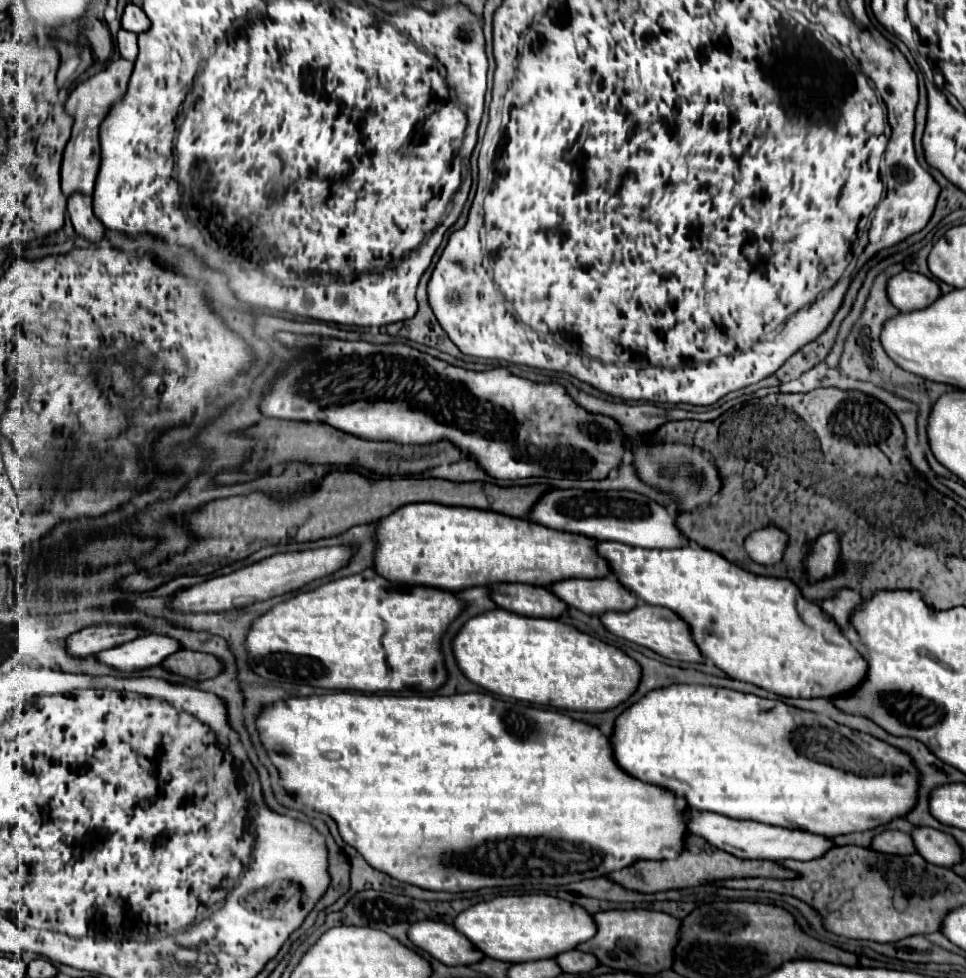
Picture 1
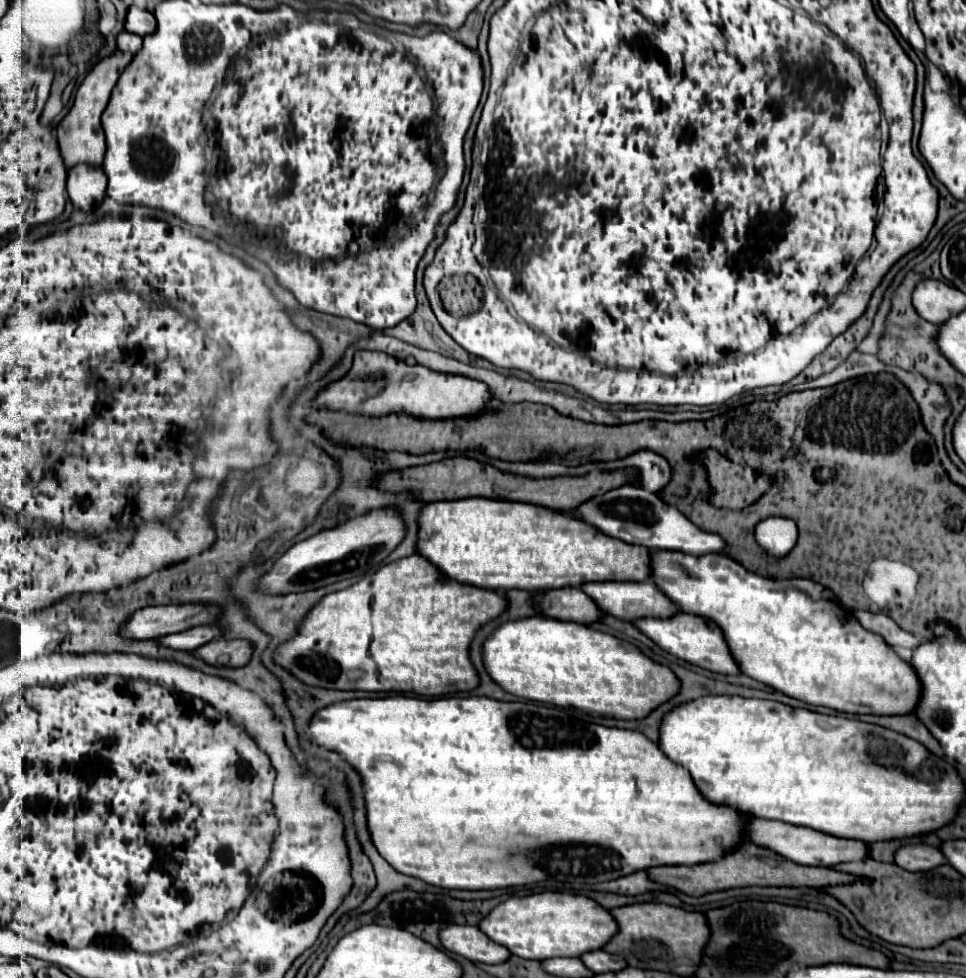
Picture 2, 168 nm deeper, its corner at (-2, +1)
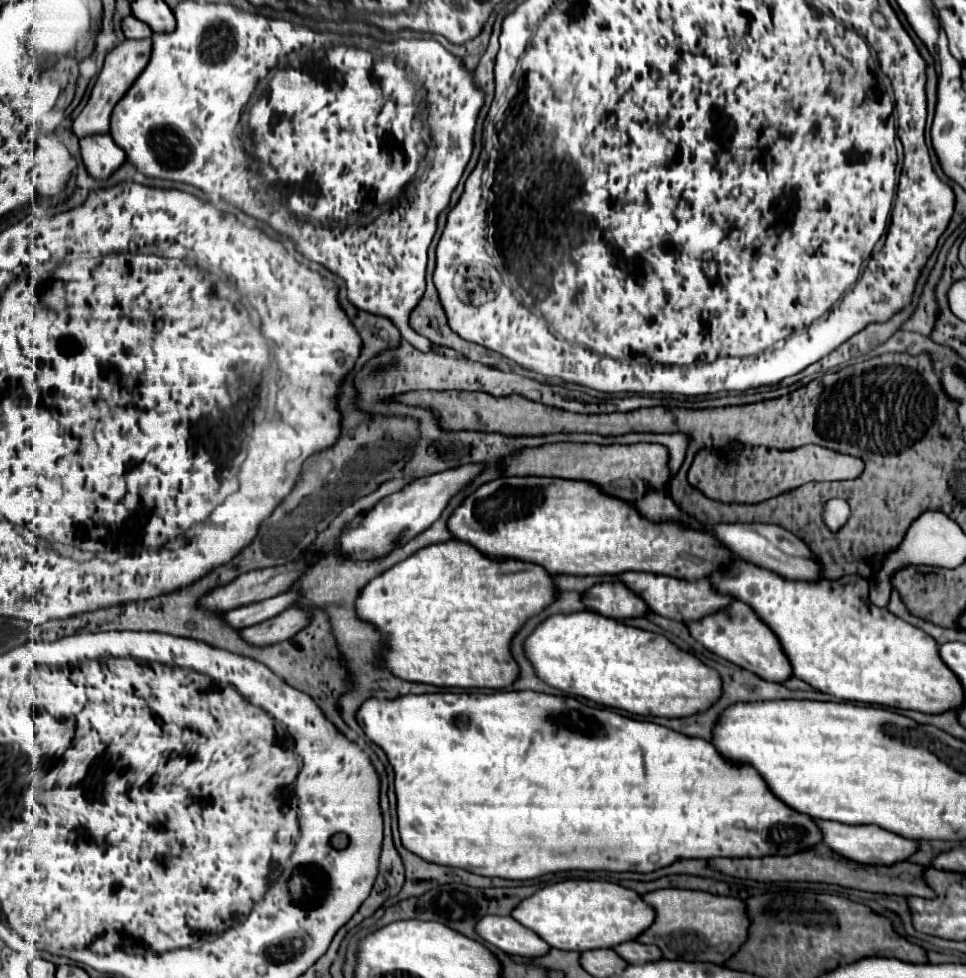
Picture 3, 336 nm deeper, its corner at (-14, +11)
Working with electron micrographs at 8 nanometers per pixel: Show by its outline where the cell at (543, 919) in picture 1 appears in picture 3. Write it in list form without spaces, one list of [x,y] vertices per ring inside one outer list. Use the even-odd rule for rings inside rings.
[[[568,879],[542,887],[526,897],[512,913],[520,925],[532,929],[550,947],[562,951],[590,951],[634,941],[654,921],[654,911],[632,889],[608,881]]]

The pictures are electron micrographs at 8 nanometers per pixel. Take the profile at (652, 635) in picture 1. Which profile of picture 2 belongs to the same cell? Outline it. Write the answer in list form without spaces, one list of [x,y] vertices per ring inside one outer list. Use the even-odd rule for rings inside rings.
[[[678,613],[674,617],[668,619],[638,619],[634,621],[634,625],[648,635],[654,643],[658,643],[662,649],[666,649],[668,653],[698,665],[702,669],[714,671],[714,673],[722,673],[722,675],[740,675],[740,667],[738,663],[734,663],[734,657],[730,655],[730,649],[726,647],[726,639],[722,635],[722,629],[716,623],[710,623],[706,617],[698,617],[698,615],[690,615],[690,613]]]

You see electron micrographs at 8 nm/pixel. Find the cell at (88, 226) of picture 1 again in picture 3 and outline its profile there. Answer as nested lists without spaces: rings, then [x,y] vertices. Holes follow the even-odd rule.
[[[110,135],[106,137],[84,137],[80,141],[82,163],[90,177],[102,181],[108,179],[124,161],[124,151],[114,143]]]

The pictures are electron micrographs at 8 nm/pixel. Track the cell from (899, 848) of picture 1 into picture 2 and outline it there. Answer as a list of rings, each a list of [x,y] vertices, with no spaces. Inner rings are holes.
[[[918,843],[918,845],[904,845],[896,851],[896,865],[906,871],[930,871],[934,867],[946,865],[946,857],[940,849]]]

